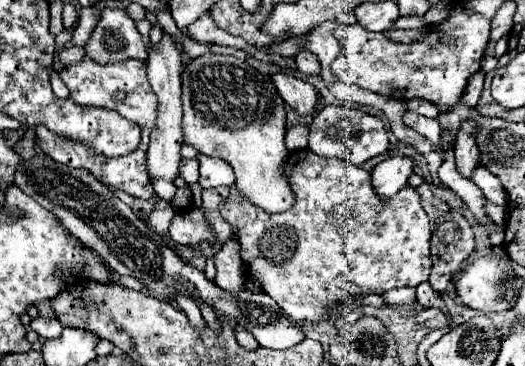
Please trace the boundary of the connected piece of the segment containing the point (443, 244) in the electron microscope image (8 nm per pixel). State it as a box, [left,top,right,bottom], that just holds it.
[428,212,474,294]

